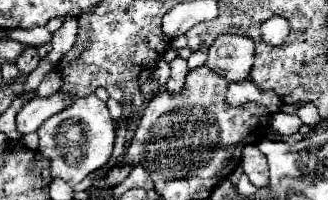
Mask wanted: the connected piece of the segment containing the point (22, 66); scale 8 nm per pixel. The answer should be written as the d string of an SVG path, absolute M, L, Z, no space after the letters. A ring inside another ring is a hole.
M28 47L28 49L24 51L24 55L22 55L22 57L18 57L16 67L18 67L22 73L30 75L30 73L32 73L32 71L38 67L38 61L40 61L40 57L36 55L36 51Z

